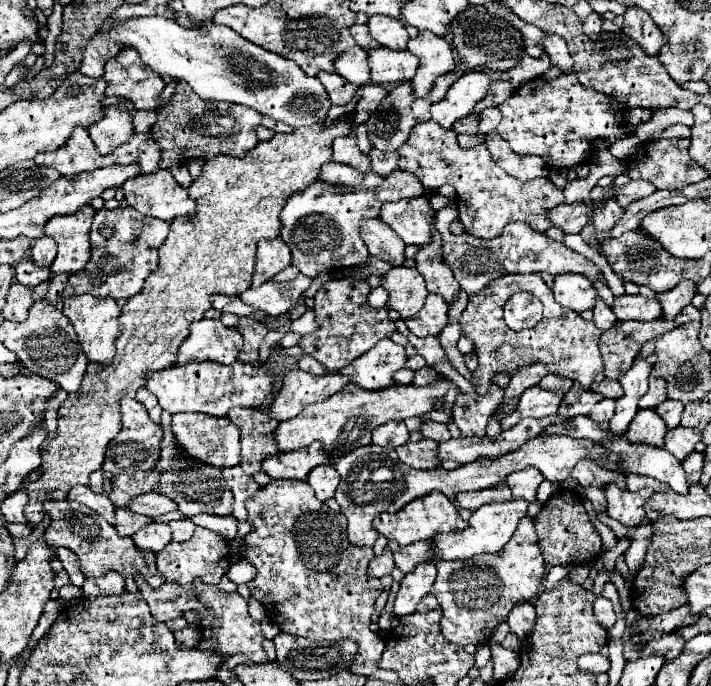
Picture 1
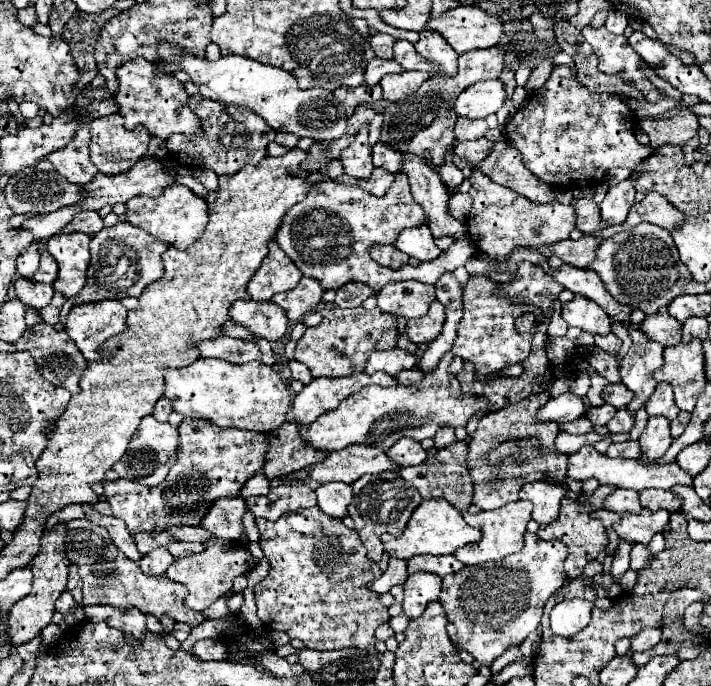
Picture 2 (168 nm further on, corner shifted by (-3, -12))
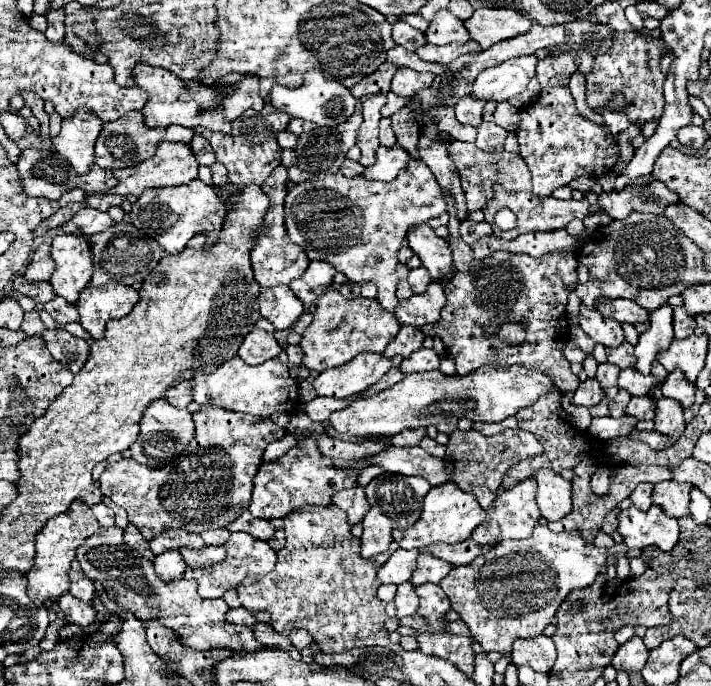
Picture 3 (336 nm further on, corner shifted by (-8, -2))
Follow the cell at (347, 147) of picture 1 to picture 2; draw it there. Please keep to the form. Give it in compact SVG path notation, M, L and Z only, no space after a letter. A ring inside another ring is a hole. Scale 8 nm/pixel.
M368 124L360 128L354 142L342 150L340 162L344 172L354 178L368 178L372 174L372 150L368 146Z

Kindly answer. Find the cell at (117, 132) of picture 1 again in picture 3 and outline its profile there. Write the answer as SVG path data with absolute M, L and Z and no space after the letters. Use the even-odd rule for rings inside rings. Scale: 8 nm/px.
M129 112L115 122L103 124L103 130L101 130L97 144L95 144L95 164L105 168L105 170L135 166L135 164L139 164L139 162L143 162L155 154L155 150L163 142L163 136L165 136L163 128L153 130L153 128L145 126L141 112Z

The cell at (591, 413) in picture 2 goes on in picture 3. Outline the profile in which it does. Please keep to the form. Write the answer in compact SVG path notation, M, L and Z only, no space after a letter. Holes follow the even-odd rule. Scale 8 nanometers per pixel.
M619 390L619 394L609 402L609 412L611 412L611 416L613 416L613 418L623 416L623 414L625 414L625 408L627 408L627 404L629 404L629 400L631 400L629 392L627 392L627 390Z

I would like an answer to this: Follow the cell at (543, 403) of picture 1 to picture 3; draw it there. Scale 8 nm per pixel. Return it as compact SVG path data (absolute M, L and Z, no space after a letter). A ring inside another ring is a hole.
M587 378L585 382L579 384L575 396L573 396L573 404L577 406L593 406L599 404L605 398L605 392L601 388L601 384L597 382L597 378Z

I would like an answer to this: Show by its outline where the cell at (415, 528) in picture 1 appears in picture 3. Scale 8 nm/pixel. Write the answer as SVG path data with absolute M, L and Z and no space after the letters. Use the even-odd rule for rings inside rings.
M445 482L445 484L429 490L429 494L425 496L421 518L413 524L413 528L395 530L393 540L405 550L423 548L423 546L429 546L435 542L457 544L457 542L467 540L471 536L471 532L477 528L477 524L481 524L485 520L485 516L487 516L487 512L479 506L479 502L477 502L477 498L473 498L473 494L463 492L453 482Z

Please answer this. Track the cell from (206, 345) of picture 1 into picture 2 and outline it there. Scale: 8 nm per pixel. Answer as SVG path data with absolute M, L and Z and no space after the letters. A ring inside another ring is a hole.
M216 336L212 340L202 340L196 344L196 348L202 358L220 358L230 364L246 364L260 360L260 350L254 342L230 336Z

